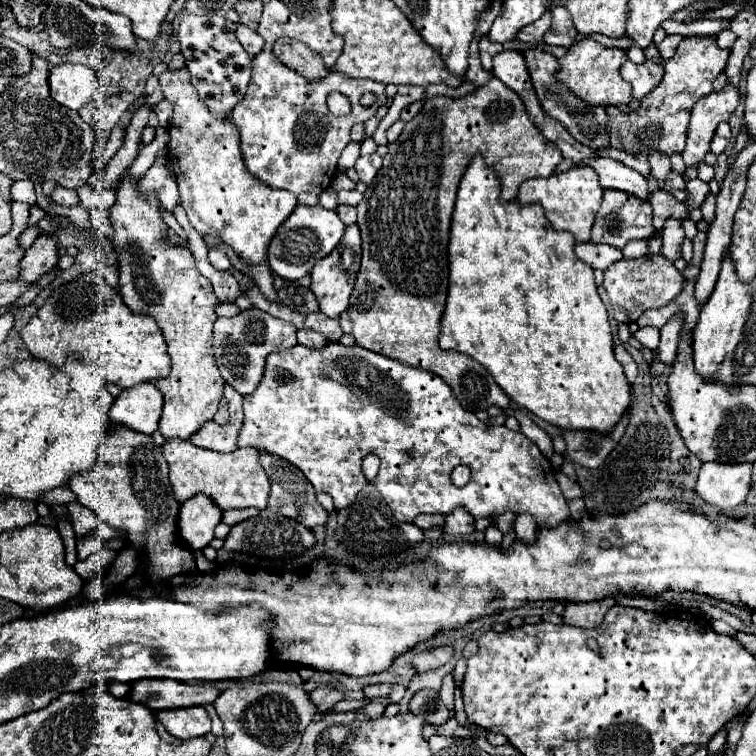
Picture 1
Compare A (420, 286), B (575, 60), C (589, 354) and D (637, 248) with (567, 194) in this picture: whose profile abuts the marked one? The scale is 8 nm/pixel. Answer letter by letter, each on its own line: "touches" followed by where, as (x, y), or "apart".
A: touches (530, 179)
B: apart
C: touches (547, 218)
D: apart

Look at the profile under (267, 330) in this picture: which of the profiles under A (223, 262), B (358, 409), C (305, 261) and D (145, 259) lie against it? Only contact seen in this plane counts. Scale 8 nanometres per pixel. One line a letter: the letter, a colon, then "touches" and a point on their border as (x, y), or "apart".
A: apart
B: touches (265, 364)
C: apart
D: touches (213, 352)

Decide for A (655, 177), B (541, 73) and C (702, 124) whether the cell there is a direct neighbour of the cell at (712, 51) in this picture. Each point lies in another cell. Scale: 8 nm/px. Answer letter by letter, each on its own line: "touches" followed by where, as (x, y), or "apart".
A: touches (660, 152)
B: touches (606, 127)
C: touches (689, 119)

